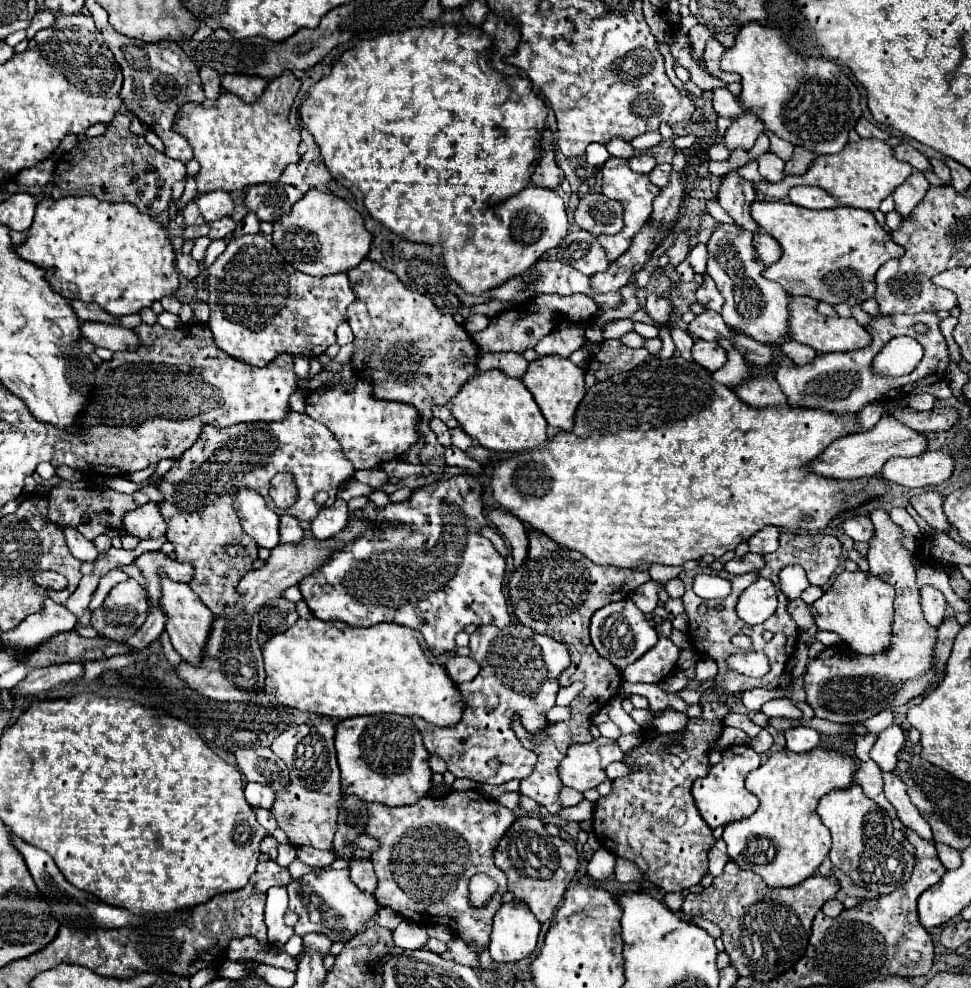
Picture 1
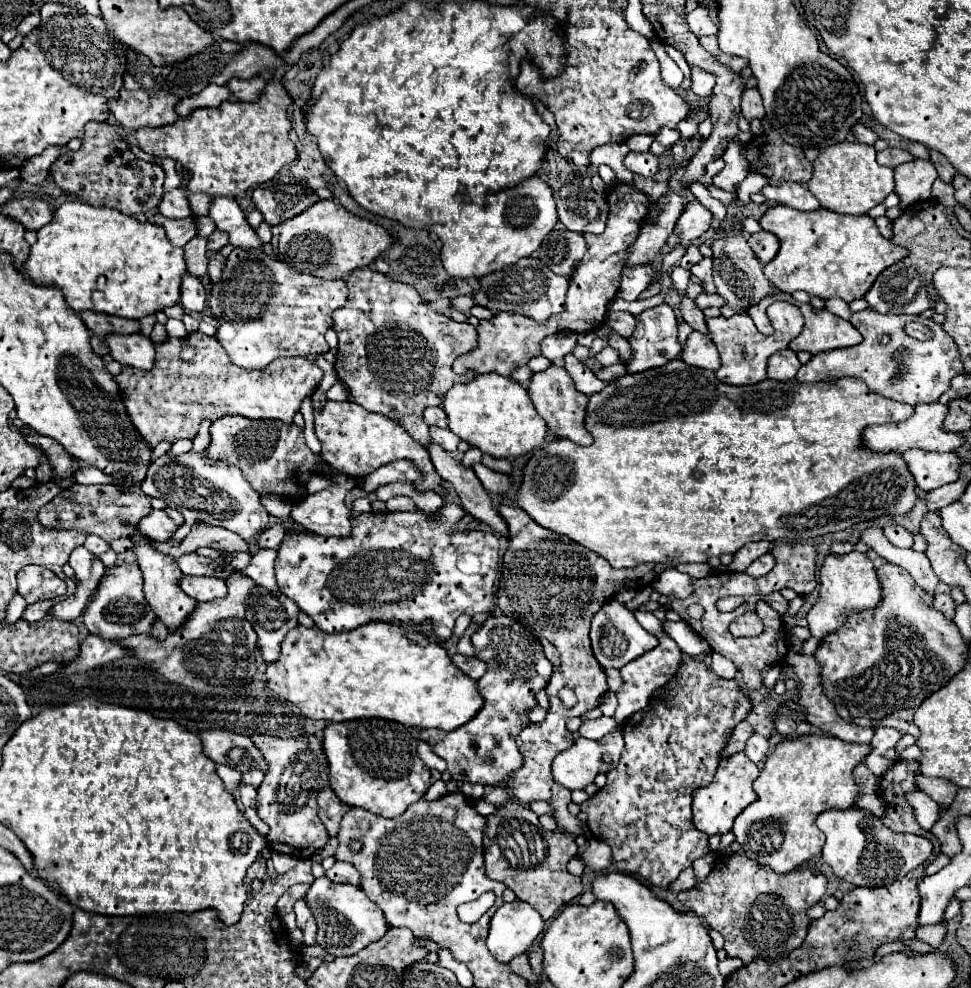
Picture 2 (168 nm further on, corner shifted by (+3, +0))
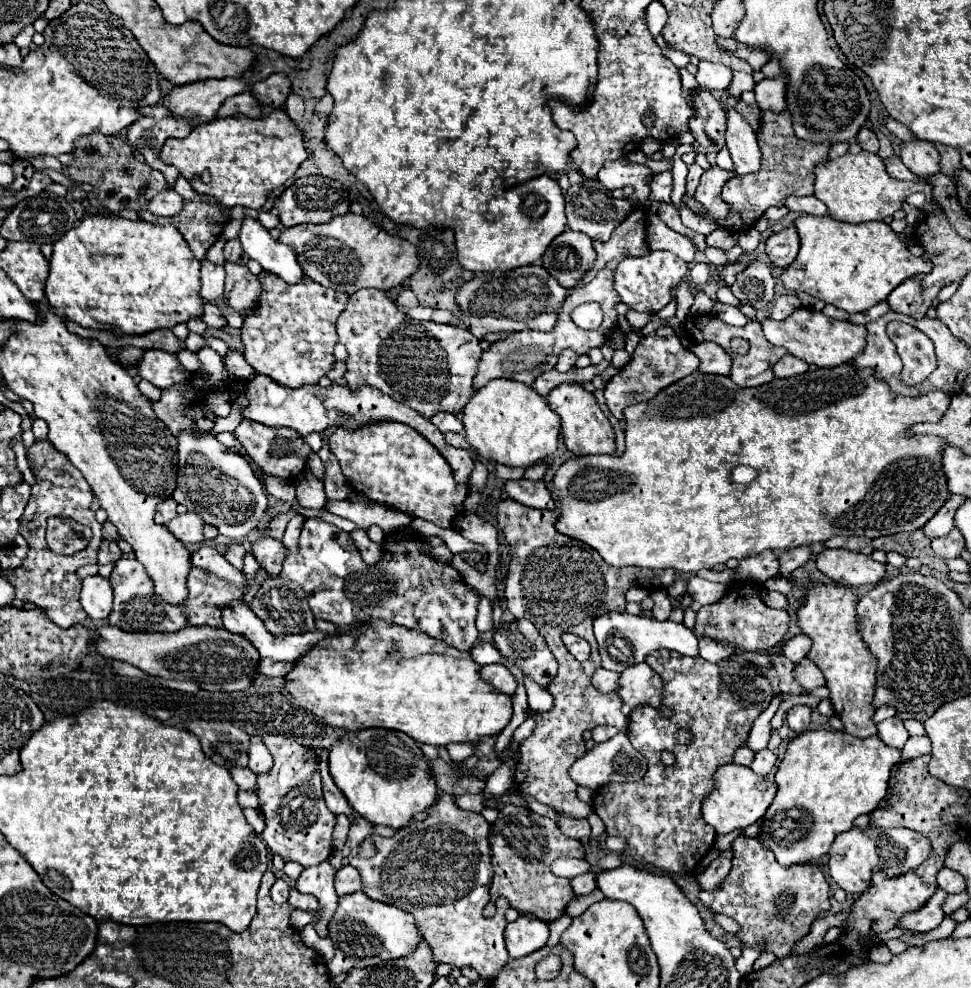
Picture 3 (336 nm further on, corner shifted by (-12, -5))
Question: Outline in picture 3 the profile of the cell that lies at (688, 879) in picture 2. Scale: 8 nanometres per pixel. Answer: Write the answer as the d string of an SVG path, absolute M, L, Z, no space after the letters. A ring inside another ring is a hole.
M732 849L722 851L722 853L708 865L708 869L698 877L700 887L702 887L702 889L720 887L720 883L724 883L724 879L728 877L730 867L732 867Z

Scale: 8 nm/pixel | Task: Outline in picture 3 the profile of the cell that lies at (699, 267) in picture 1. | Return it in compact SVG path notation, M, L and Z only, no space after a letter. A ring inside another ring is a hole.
M696 343L692 347L694 355L700 359L700 371L712 375L730 375L730 355L718 343Z

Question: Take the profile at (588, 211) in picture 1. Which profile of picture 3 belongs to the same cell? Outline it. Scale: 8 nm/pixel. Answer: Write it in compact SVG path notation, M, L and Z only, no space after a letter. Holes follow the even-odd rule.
M586 179L580 185L570 185L570 189L566 191L566 219L570 229L586 233L592 241L608 241L612 231L628 217L628 213L628 199L614 199L598 179Z

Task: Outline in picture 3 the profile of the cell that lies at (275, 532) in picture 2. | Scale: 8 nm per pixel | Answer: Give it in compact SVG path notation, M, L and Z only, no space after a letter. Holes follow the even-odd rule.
M260 537L252 543L250 553L254 555L254 559L258 561L258 565L270 575L280 575L282 571L282 561L286 557L286 547L282 545L282 541L270 539L270 537Z

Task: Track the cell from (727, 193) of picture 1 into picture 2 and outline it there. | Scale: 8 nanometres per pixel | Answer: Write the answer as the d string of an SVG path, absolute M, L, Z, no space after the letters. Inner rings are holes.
M731 142L723 154L725 168L713 176L713 186L737 194L739 182L743 182L749 174L749 162L739 154L739 144Z

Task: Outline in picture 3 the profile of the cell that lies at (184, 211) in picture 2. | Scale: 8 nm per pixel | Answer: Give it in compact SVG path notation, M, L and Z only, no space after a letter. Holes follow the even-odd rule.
M166 189L148 201L148 211L154 215L172 217L172 215L176 215L176 211L180 211L182 201L184 199L174 189Z

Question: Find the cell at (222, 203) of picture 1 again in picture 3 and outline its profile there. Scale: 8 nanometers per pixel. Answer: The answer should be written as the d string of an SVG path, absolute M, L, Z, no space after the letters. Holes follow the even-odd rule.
M244 219L240 229L240 243L246 255L258 261L266 273L272 273L292 285L304 279L304 271L298 265L294 251L288 245L272 239L256 219Z

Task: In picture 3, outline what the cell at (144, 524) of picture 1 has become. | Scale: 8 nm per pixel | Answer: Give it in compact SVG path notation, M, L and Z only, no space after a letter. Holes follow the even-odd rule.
M188 511L184 515L178 515L176 519L168 521L166 527L184 543L184 545L196 545L196 543L202 543L204 541L204 519L194 513L194 511Z

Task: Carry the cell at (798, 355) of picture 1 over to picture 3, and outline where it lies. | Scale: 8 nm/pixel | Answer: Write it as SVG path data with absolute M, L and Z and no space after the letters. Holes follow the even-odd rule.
M786 355L782 357L776 367L772 367L774 375L776 377L792 377L792 375L800 375L800 373L806 373L808 371L808 363L794 357L794 355Z

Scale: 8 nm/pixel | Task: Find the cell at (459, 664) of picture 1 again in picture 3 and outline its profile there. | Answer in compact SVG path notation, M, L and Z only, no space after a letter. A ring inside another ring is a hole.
M502 663L484 665L480 673L482 673L482 677L484 677L490 685L494 685L500 693L514 695L516 687L518 687L518 681L516 681L516 677L512 675L512 671L510 671L506 665L502 665Z

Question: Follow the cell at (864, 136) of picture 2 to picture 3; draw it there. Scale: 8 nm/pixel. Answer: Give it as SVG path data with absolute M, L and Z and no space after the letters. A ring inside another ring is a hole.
M862 127L856 135L856 141L858 145L864 149L864 151L870 151L870 153L878 153L878 139L874 135L874 131L870 131L868 127Z

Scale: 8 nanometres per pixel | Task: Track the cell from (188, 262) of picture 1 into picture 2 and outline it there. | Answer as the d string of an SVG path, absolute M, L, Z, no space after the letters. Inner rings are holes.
M189 270L181 278L181 304L191 312L203 312L207 304L207 290Z

